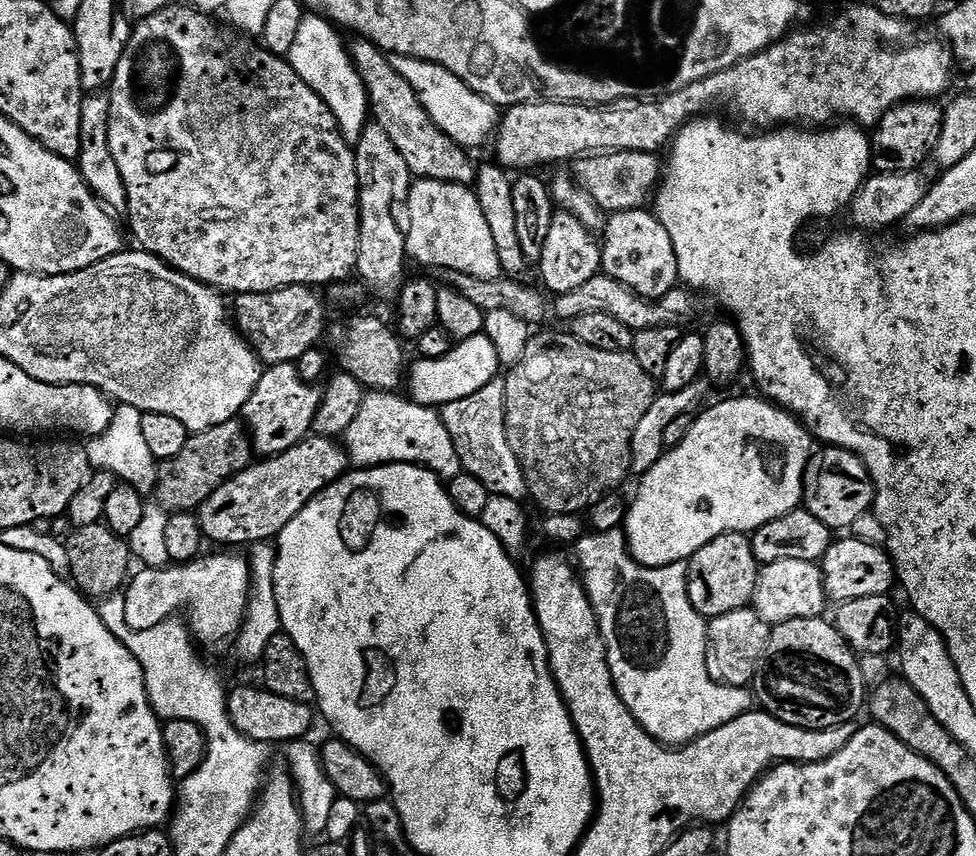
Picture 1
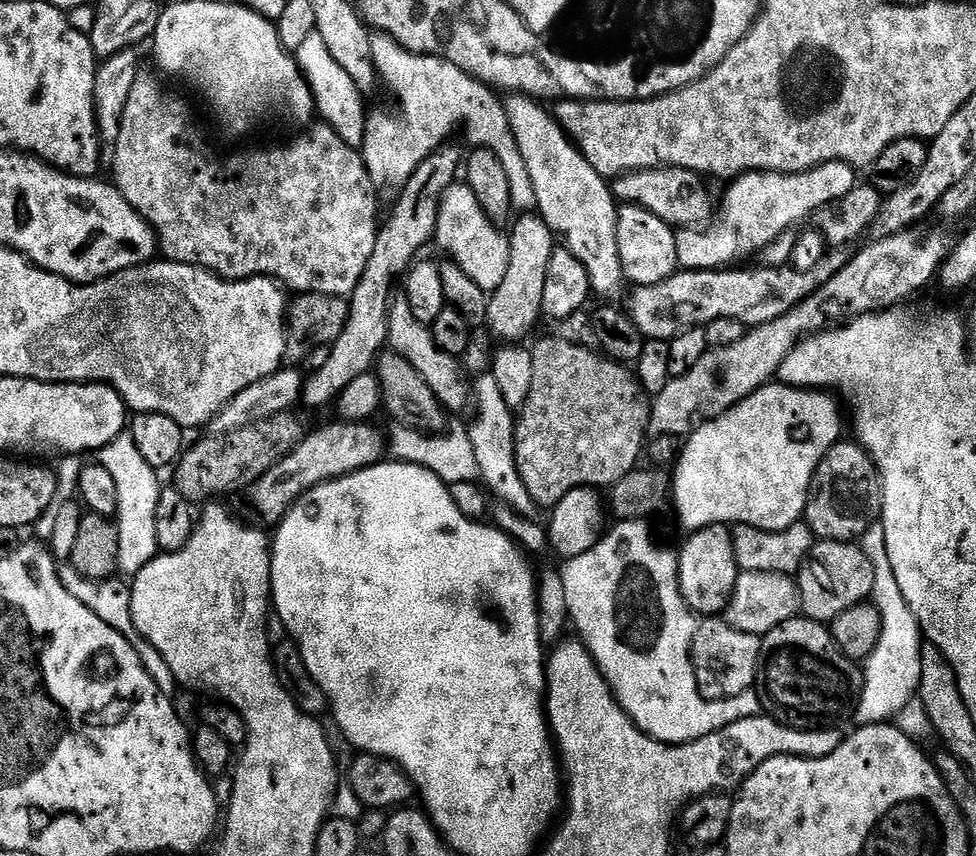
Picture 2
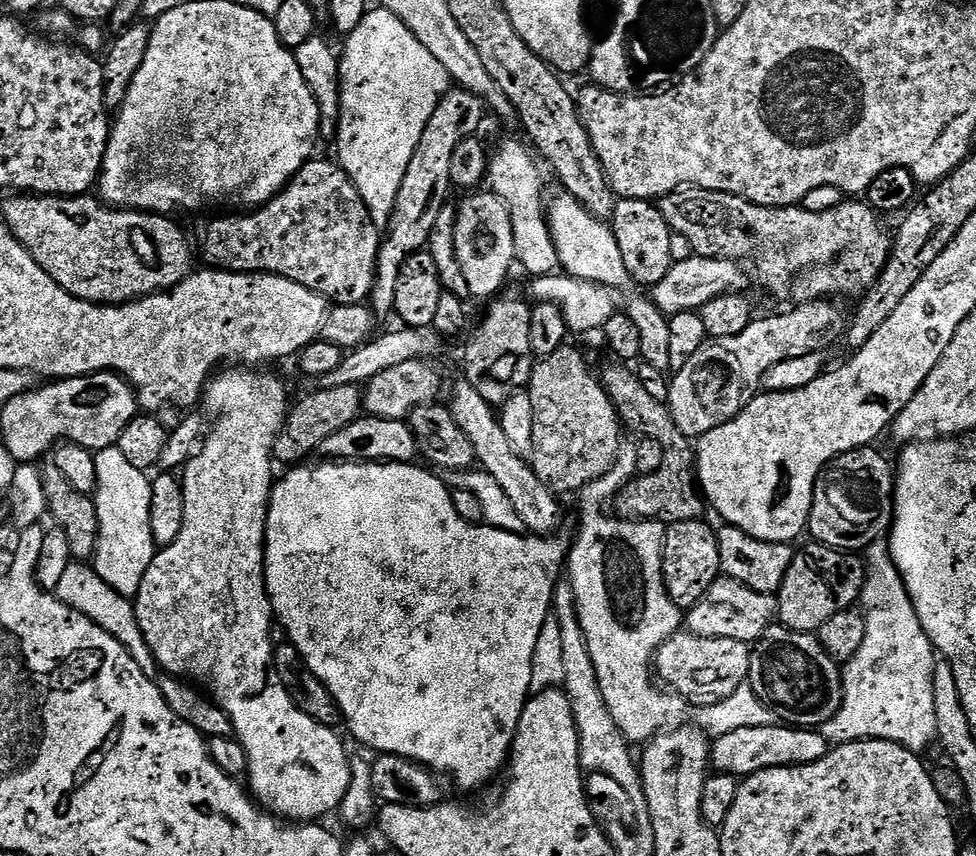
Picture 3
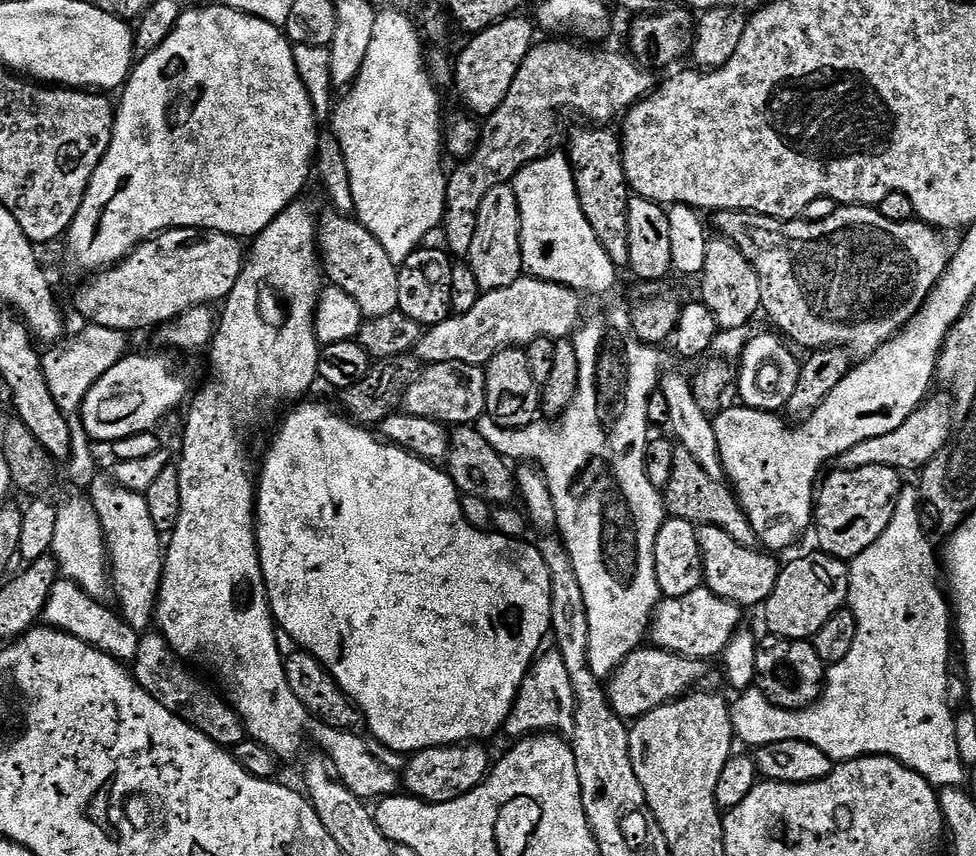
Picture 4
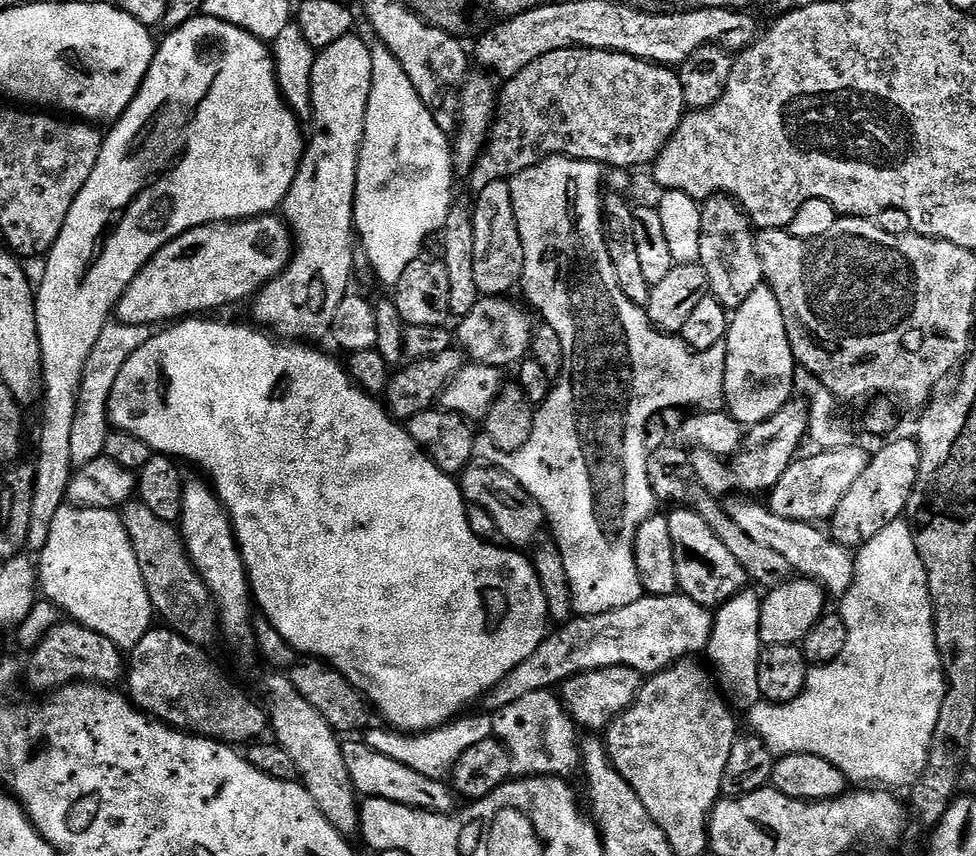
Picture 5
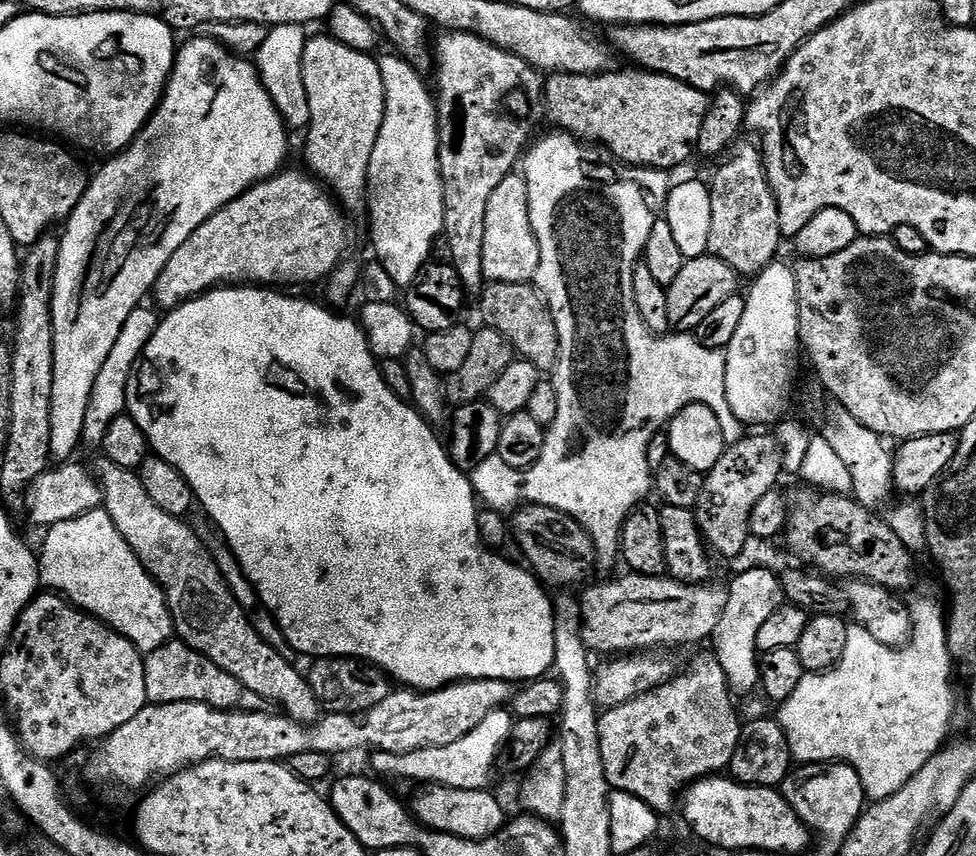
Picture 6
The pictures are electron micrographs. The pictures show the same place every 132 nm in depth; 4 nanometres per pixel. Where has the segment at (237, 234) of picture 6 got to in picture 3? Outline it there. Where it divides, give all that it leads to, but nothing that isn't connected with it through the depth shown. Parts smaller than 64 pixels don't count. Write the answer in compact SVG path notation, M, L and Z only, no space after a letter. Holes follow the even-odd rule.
M12 194L9 200L4 204L2 218L7 222L8 229L14 233L16 240L24 248L28 249L29 254L72 296L79 300L89 300L91 304L127 304L129 300L138 300L141 296L153 296L156 292L163 292L169 288L175 288L193 271L192 248L188 245L188 236L175 224L175 219L169 218L164 214L153 214L151 212L138 212L126 208L113 208L104 203L103 199L97 198L92 194L82 196L42 196L39 194Z

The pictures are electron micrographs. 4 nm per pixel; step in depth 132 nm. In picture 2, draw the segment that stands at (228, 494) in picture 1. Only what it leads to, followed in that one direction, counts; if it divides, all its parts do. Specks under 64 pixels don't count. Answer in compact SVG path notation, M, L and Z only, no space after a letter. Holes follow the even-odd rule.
M368 422L335 423L328 424L317 432L309 431L293 452L286 454L286 458L266 470L251 485L252 508L266 523L279 525L293 504L312 488L381 463L383 456L380 455L385 455L386 452L386 440L382 432L380 436L379 430L371 428L373 425Z

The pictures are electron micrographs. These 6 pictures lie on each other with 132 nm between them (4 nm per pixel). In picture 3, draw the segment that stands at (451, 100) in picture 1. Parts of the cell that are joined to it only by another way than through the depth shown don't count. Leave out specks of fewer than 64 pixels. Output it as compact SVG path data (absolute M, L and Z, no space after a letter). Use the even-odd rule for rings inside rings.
M369 7L345 40L339 57L340 129L336 132L335 155L362 194L372 221L384 226L392 219L406 166L410 166L410 158L422 142L430 114L450 90L450 77L446 66L389 8Z

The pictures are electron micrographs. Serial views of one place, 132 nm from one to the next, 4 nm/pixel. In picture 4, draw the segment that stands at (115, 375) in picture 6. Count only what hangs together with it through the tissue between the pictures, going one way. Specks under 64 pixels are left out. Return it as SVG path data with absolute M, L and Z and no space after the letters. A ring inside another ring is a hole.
M88 324L69 344L61 343L59 346L49 347L42 356L46 386L50 386L50 394L54 394L54 402L58 402L62 414L68 417L72 435L72 454L66 461L68 476L72 479L73 486L82 490L88 490L91 487L98 477L98 471L96 471L96 460L92 457L93 441L88 439L84 423L79 417L80 407L86 394L90 394L90 386L94 386L94 382L98 382L98 378L102 378L102 374L106 374L110 366L124 359L129 351L128 340L129 337L118 330Z

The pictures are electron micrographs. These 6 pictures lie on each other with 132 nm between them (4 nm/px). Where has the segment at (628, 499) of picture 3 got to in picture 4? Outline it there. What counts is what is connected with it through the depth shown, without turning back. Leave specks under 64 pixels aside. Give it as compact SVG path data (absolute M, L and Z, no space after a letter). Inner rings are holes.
M679 446L672 449L672 469L668 484L662 490L665 513L673 520L685 520L697 526L718 526L730 534L734 542L747 548L756 548L758 541L750 526L748 516L740 509L735 493L727 483L718 482L698 466L694 454Z

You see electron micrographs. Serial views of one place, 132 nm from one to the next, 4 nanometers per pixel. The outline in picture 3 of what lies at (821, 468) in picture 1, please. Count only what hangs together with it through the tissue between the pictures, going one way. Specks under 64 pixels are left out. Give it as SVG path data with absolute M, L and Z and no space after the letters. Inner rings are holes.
M869 446L866 448L855 448L850 450L846 454L841 456L835 456L830 463L825 464L824 469L820 471L819 478L816 479L816 485L814 486L814 494L812 495L812 509L808 515L808 526L806 529L807 535L811 537L815 543L824 544L828 548L837 548L839 552L850 552L853 554L863 553L865 550L872 547L881 539L880 536L889 531L890 525L894 520L894 468L888 460L880 452L875 452L875 447Z

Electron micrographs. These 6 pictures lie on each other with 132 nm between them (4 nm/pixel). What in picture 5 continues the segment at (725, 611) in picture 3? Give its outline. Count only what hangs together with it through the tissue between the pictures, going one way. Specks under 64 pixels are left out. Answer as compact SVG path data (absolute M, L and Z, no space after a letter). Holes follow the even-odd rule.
M649 596L630 602L618 610L606 614L594 614L572 618L565 626L557 627L557 632L545 635L543 642L502 682L484 693L482 704L489 713L495 714L503 707L513 705L518 698L535 691L555 689L564 681L580 672L598 670L606 666L630 666L642 674L655 674L669 665L687 661L695 657L695 652L703 653L711 641L713 613L694 602L689 596Z

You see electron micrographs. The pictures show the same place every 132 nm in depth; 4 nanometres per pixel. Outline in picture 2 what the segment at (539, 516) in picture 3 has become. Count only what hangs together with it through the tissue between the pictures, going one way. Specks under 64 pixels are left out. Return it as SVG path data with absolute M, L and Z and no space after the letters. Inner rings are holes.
M402 294L397 295L391 301L388 309L387 347L410 361L414 370L418 370L418 374L422 374L426 386L430 386L430 390L434 390L434 394L440 400L441 405L449 413L460 412L467 404L469 407L470 384L469 381L464 381L464 376L460 373L461 361L455 356L446 354L438 347L432 338L431 327L418 322L418 318L414 318L408 300Z

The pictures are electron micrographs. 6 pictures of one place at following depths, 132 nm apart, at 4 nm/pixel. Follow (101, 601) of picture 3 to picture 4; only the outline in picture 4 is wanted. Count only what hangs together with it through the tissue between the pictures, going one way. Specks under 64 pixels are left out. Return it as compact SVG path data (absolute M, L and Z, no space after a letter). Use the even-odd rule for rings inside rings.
M60 578L51 588L50 598L44 607L43 623L56 628L61 632L70 633L72 636L85 640L94 645L100 652L114 657L120 663L128 664L137 656L140 634L123 620L121 615L106 607L105 603L93 599L86 594L76 583Z

